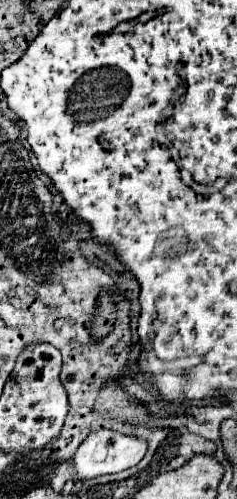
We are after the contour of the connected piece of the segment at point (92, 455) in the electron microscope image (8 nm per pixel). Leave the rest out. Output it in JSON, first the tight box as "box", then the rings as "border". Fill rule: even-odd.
{"box":[70,429,146,483],"border":[[[100,429],[96,433],[90,433],[70,461],[72,483],[84,483],[84,481],[94,479],[98,475],[112,475],[112,473],[126,471],[126,469],[138,465],[142,461],[144,453],[146,453],[146,443],[142,439],[126,437],[122,433],[108,431],[108,429]]]}

